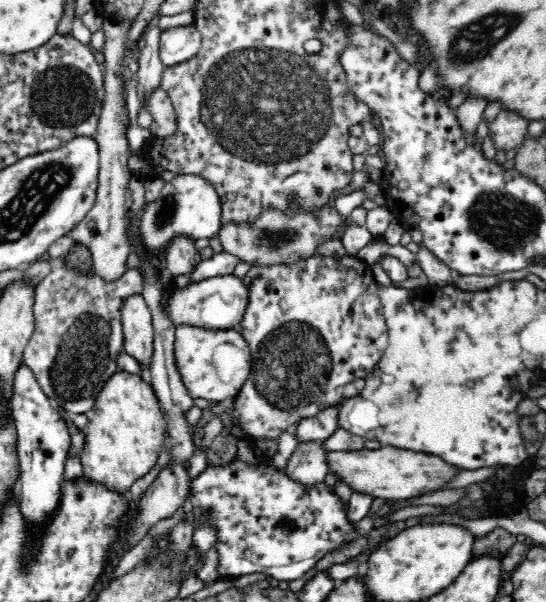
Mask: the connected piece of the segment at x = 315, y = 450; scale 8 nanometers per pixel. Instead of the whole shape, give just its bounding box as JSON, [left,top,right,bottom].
[285,441,328,487]

